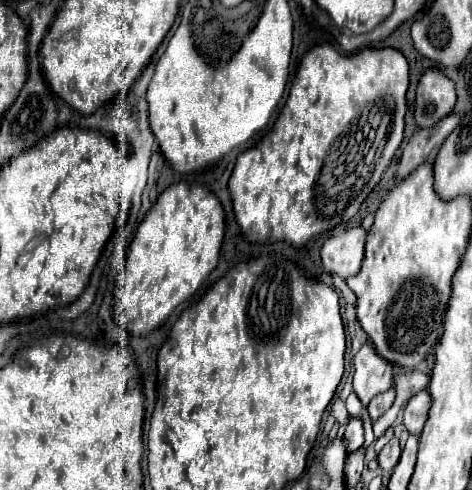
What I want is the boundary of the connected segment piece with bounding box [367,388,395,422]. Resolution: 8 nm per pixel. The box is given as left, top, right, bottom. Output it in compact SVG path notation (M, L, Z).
M389 388L387 392L381 392L379 396L375 396L367 406L371 420L375 422L379 416L383 416L393 406L393 400L395 400L395 388Z

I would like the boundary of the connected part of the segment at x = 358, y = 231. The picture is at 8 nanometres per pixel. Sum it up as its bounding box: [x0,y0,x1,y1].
[321,226,367,278]

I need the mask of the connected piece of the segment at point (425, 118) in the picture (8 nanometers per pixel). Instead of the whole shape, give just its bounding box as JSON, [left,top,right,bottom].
[415,68,455,128]

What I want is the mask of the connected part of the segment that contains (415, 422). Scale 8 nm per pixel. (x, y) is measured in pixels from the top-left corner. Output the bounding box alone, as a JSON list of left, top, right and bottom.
[403,390,431,434]

